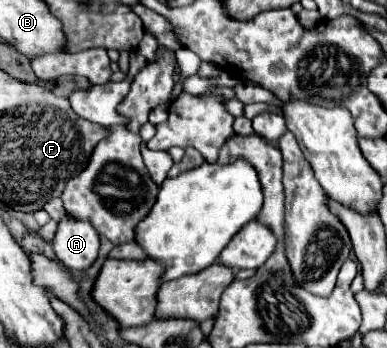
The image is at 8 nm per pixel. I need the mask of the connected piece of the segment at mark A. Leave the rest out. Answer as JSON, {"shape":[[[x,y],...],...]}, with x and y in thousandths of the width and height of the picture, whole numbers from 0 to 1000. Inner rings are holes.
{"shape":[[[168,618],[147,652],[137,721],[178,773],[225,773],[251,744],[256,670],[235,635]]]}

